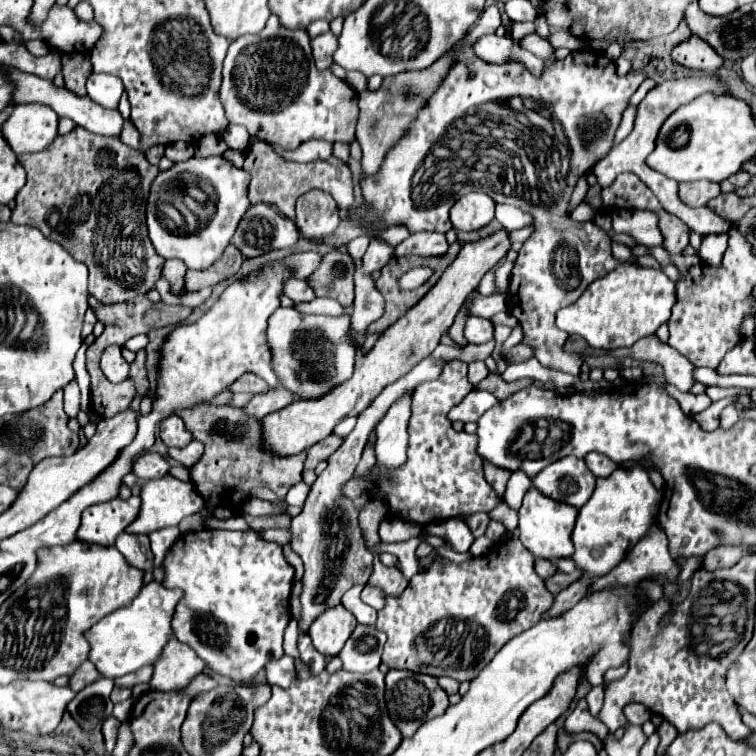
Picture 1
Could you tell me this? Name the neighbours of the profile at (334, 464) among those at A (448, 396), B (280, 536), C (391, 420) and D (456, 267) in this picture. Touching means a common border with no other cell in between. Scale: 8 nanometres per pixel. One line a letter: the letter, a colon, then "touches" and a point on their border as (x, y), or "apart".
A: touches (347, 496)
B: touches (290, 535)
C: touches (390, 407)
D: touches (392, 383)

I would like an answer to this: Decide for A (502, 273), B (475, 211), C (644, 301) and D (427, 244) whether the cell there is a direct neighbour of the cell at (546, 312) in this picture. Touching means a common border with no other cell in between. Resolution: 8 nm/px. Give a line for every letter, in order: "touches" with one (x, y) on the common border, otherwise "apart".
A: touches (509, 278)
B: touches (475, 190)
C: touches (578, 297)
D: touches (428, 230)

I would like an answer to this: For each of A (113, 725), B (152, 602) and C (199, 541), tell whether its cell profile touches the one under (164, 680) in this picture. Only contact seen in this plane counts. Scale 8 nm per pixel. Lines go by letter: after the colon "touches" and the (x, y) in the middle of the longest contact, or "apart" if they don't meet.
A: apart
B: touches (162, 651)
C: touches (192, 650)

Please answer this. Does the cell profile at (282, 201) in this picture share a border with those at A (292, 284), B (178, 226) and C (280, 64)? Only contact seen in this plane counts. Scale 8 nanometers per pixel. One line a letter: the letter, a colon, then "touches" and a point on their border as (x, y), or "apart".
A: apart
B: touches (248, 185)
C: touches (263, 140)

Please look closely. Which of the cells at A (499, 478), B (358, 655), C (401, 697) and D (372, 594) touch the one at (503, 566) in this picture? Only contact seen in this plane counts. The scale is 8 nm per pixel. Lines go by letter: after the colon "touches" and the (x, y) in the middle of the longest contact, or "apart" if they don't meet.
A: apart
B: touches (385, 640)
C: touches (414, 671)
D: touches (383, 604)

